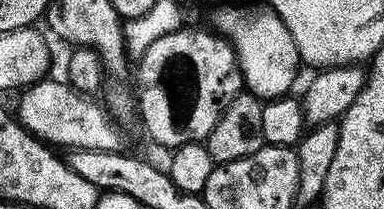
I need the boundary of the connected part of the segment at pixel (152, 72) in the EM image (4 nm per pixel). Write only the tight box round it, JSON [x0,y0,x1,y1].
[136,27,244,151]

